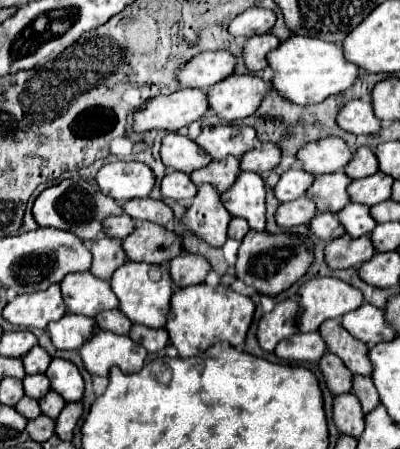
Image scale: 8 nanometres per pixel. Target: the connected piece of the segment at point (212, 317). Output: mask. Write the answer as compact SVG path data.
M207 283L177 289L171 297L171 313L167 317L167 331L171 343L179 349L179 357L193 357L207 351L213 343L231 343L241 347L245 343L247 331L253 323L255 303L233 291L227 285L211 287Z

